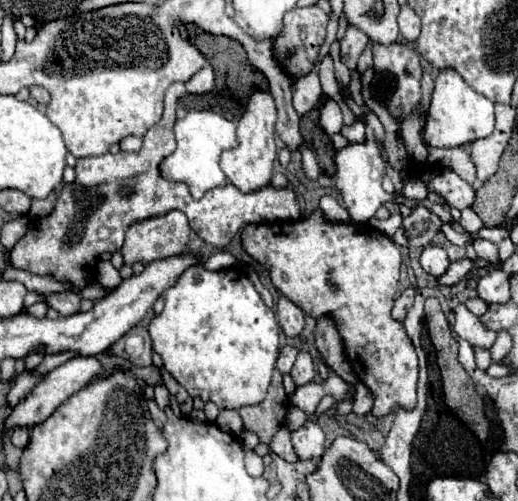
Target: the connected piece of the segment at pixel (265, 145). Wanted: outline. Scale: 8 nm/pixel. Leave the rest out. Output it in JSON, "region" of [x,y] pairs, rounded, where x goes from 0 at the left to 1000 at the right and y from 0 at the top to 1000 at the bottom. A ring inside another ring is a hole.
{"region":[[[496,180],[485,188],[477,224],[465,232],[458,251],[461,291],[450,299],[434,299],[427,307],[427,339],[434,343],[438,359],[458,371],[465,383],[488,383],[519,367],[527,347],[527,323],[535,307],[531,291],[531,200],[523,184]]]}

